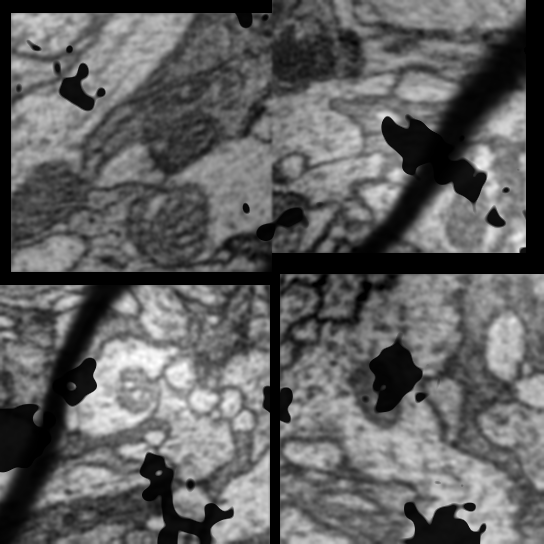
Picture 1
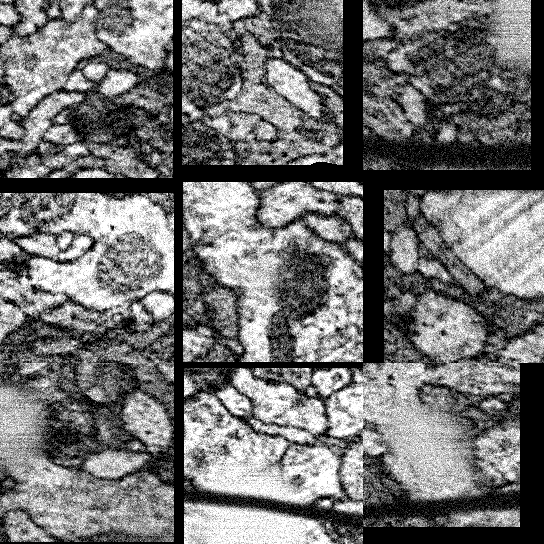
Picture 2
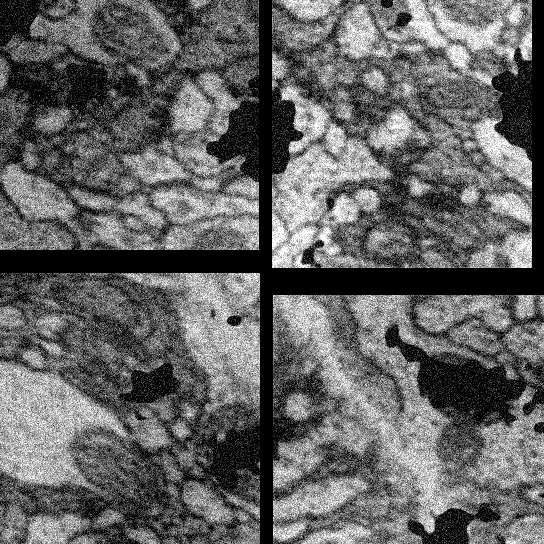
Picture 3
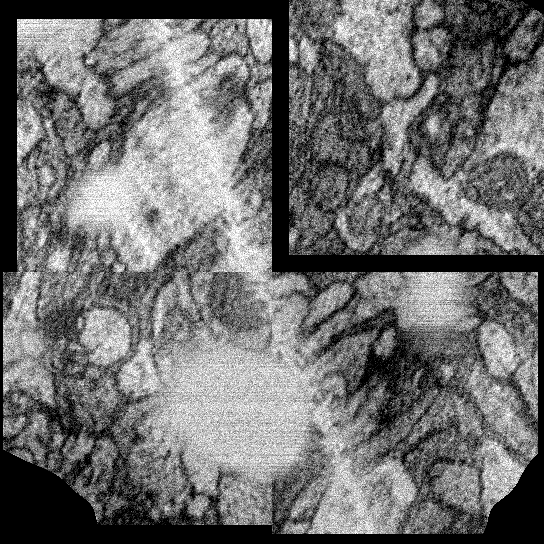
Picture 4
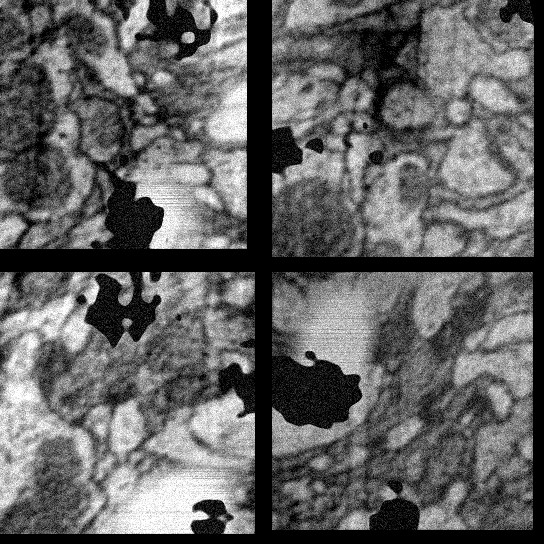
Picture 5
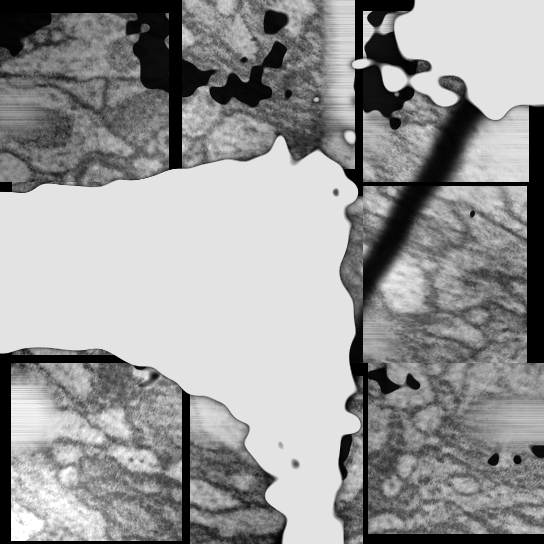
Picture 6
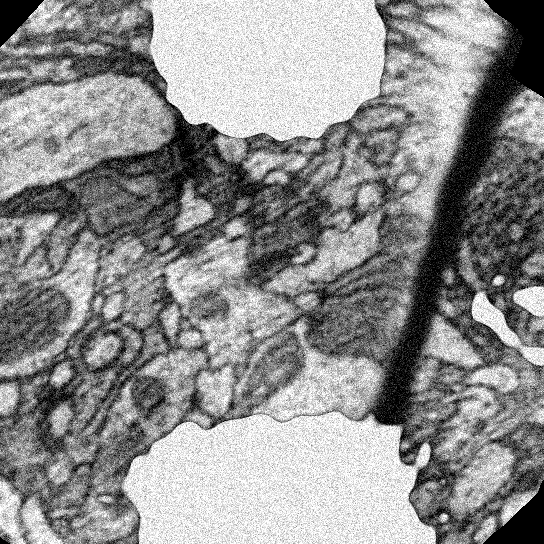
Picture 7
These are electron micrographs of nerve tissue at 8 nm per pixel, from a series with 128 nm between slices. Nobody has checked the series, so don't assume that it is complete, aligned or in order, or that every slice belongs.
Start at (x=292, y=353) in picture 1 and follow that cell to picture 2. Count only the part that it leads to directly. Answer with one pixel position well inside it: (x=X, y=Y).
(x=356, y=248)

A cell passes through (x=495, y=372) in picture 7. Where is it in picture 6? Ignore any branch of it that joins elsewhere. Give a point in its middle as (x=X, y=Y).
(x=380, y=522)

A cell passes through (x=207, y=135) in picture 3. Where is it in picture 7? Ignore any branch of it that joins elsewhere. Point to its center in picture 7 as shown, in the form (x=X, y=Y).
(x=117, y=259)

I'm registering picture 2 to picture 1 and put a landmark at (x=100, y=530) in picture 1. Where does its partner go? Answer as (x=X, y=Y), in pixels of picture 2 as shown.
(x=132, y=162)

